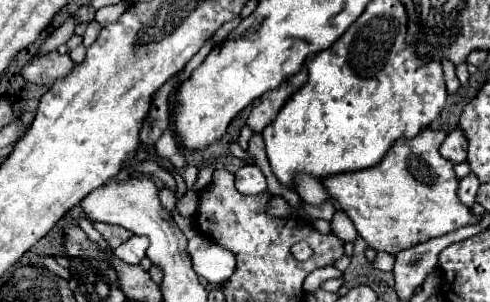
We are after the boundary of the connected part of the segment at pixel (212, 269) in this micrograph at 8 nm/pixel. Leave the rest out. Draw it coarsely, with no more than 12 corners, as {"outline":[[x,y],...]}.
{"outline":[[200,237],[188,241],[194,271],[212,285],[234,273],[234,255]]}

